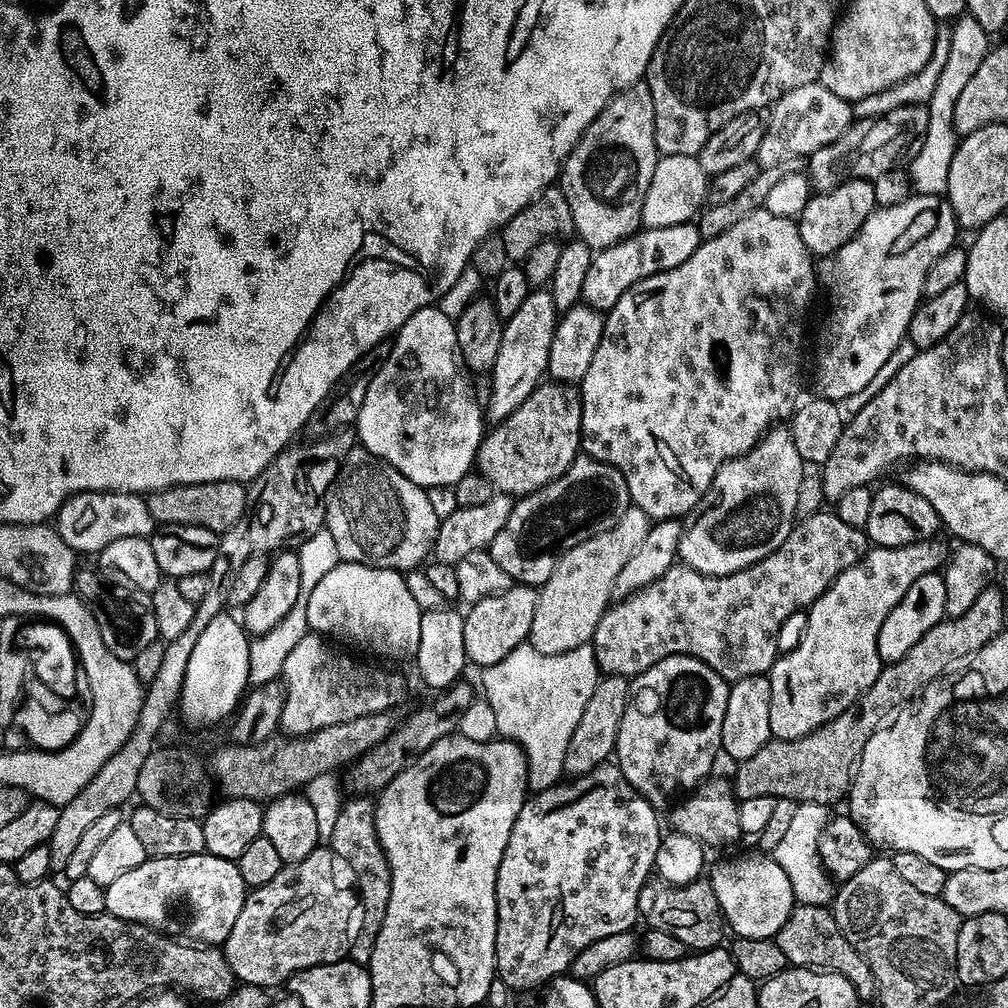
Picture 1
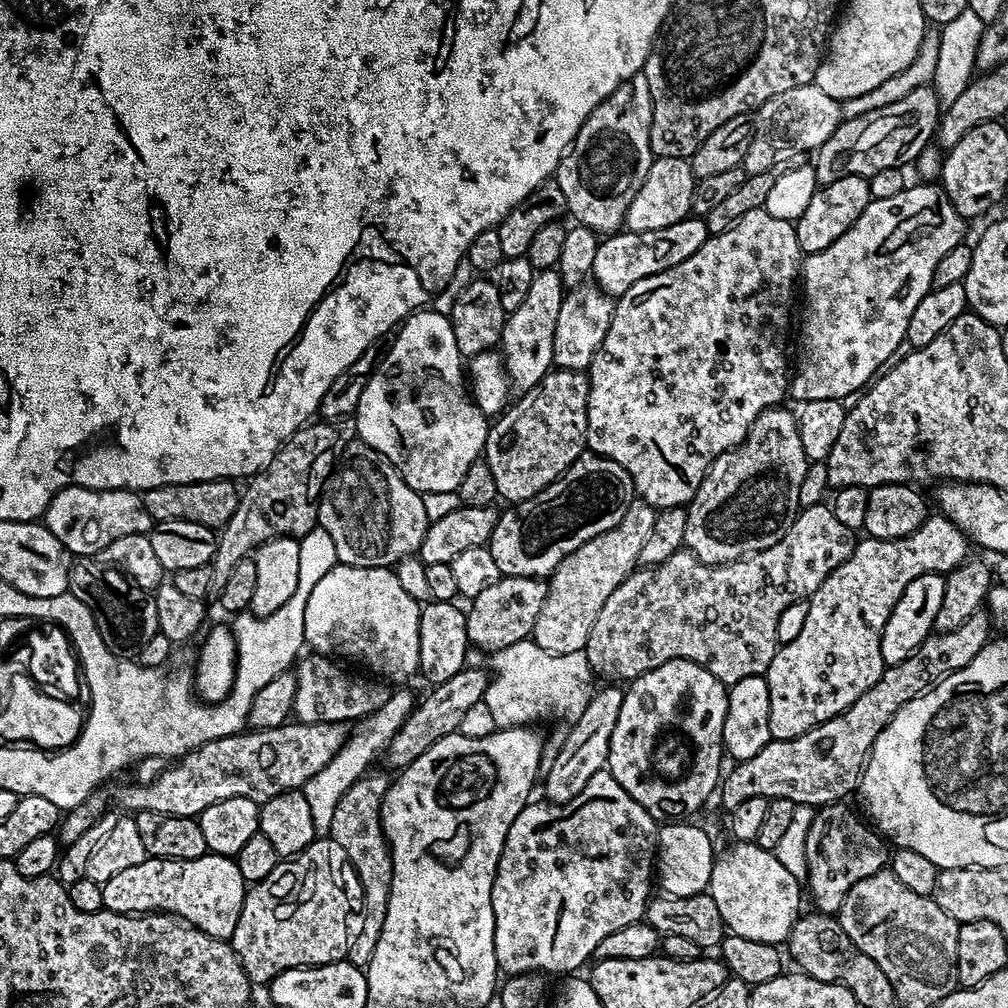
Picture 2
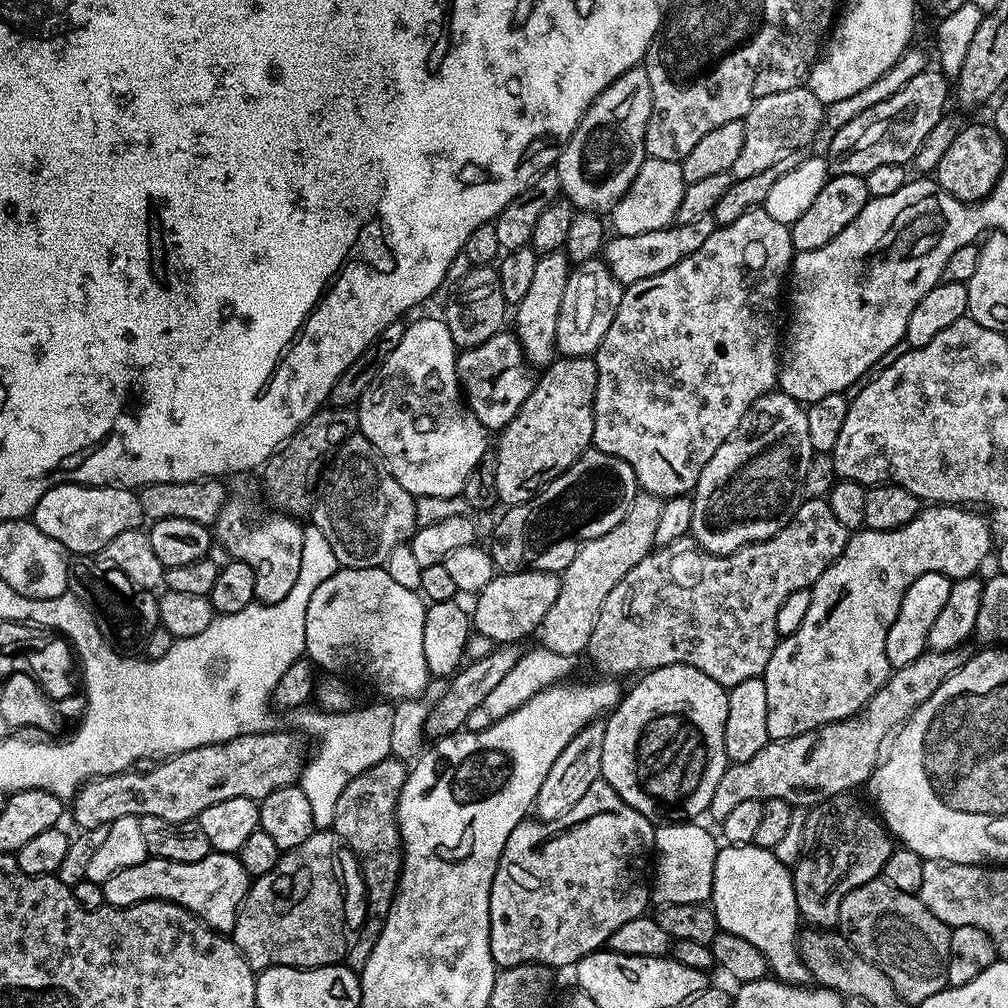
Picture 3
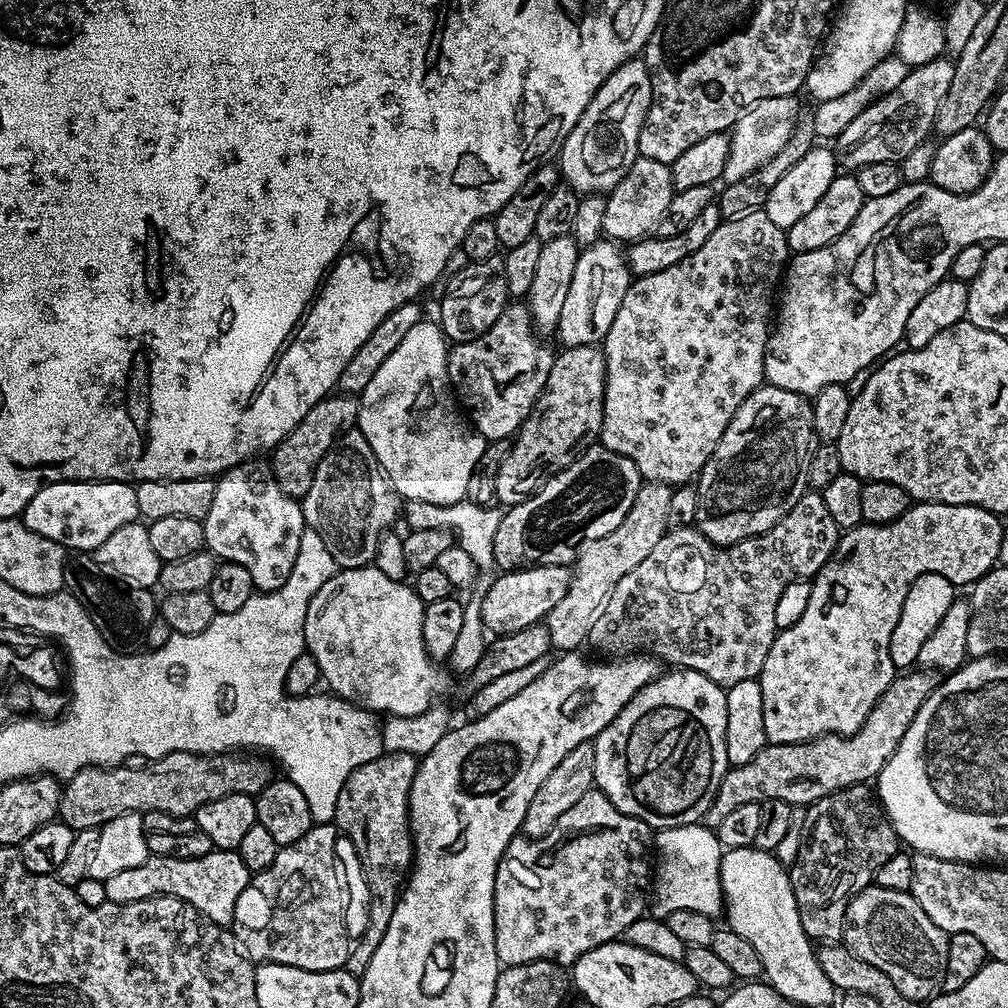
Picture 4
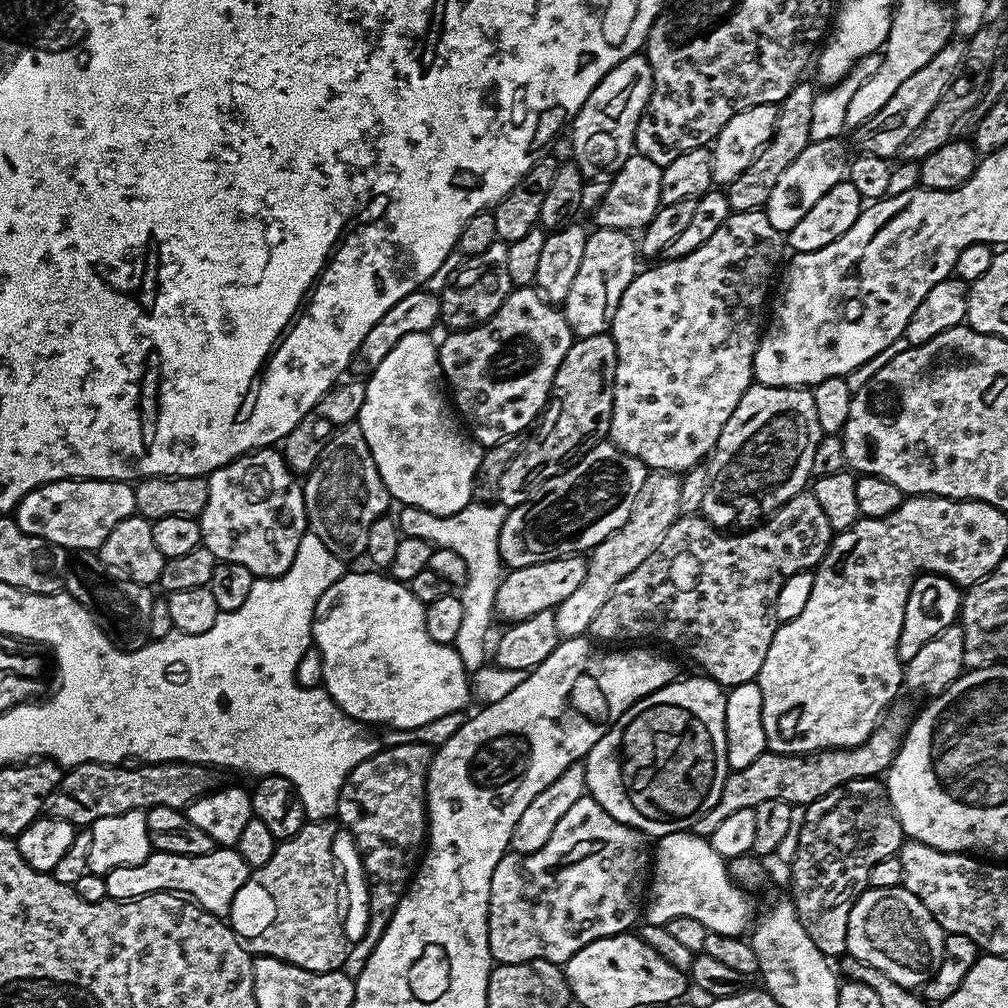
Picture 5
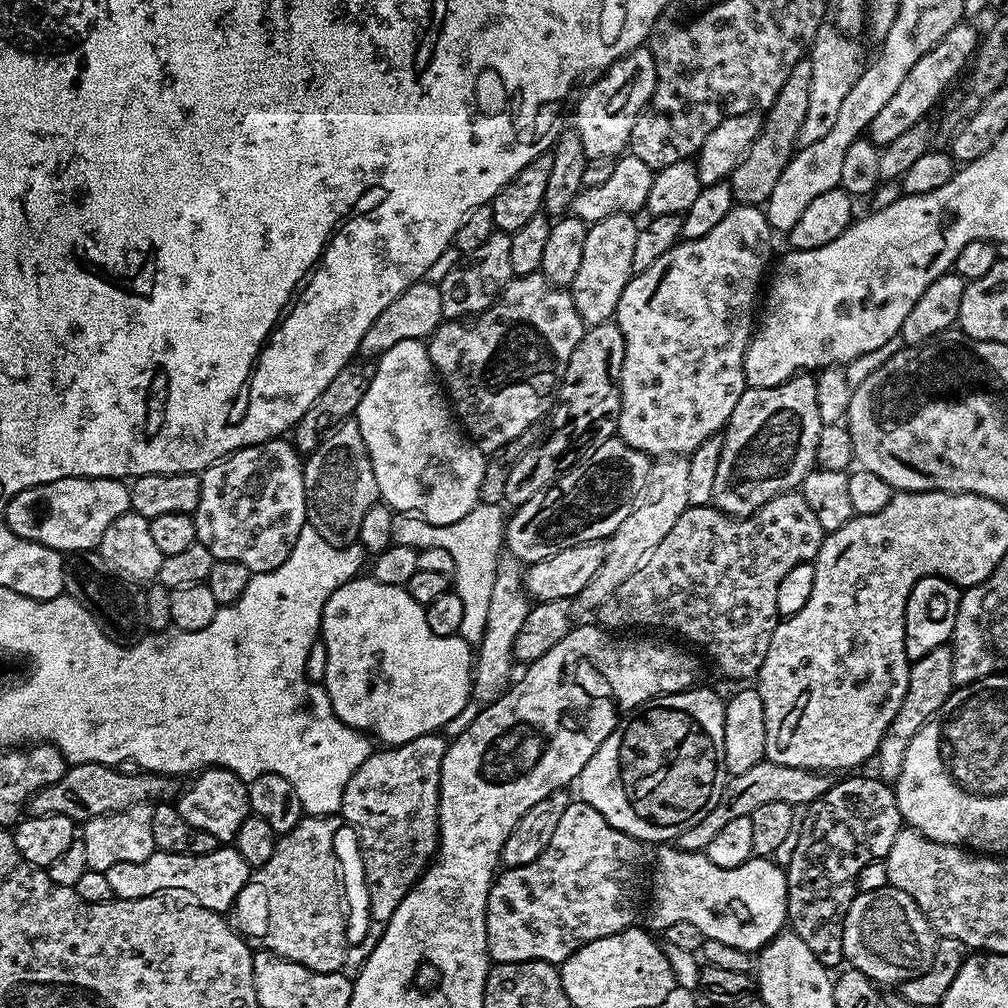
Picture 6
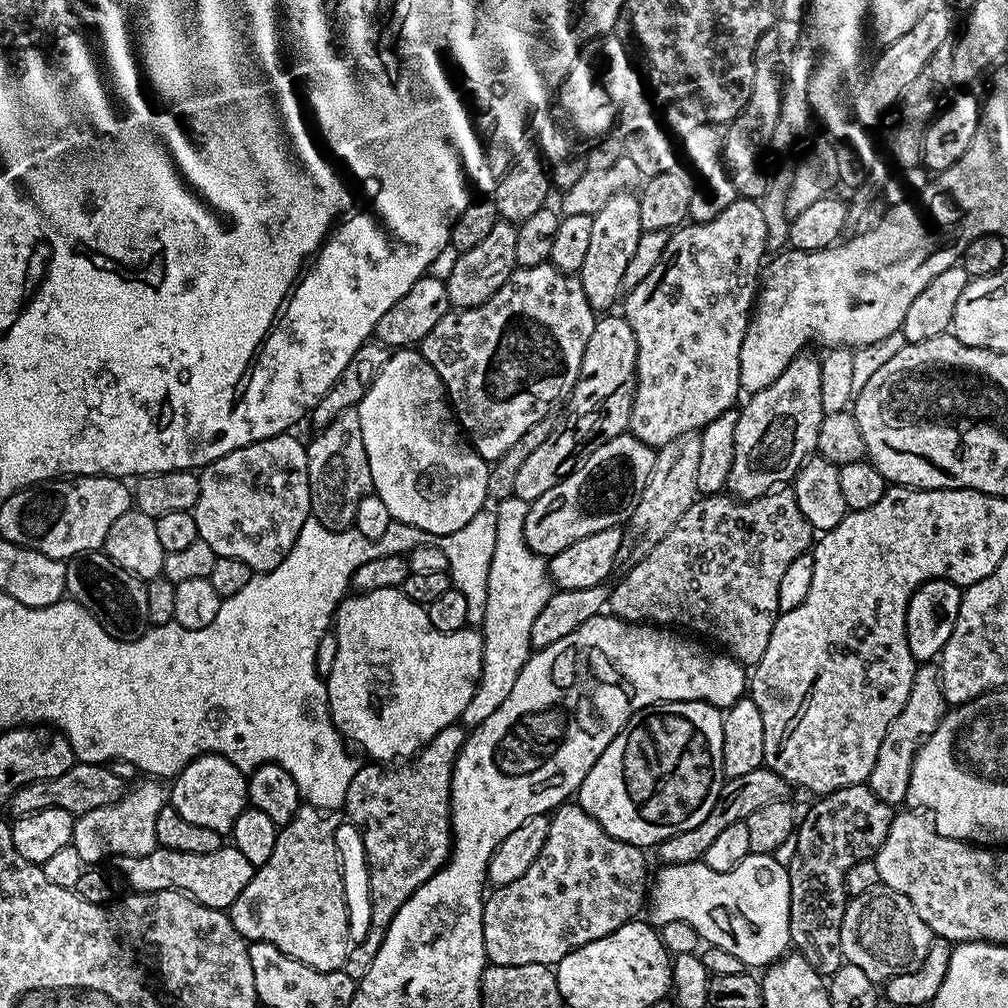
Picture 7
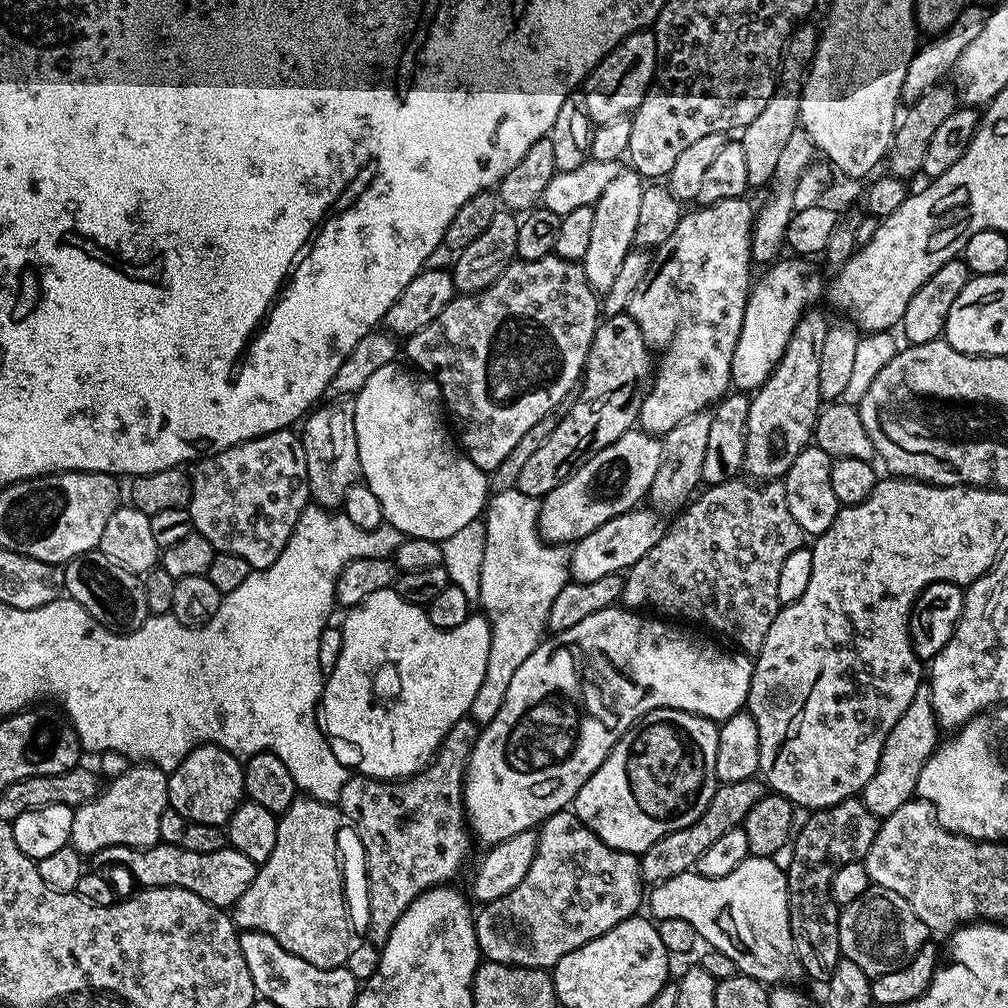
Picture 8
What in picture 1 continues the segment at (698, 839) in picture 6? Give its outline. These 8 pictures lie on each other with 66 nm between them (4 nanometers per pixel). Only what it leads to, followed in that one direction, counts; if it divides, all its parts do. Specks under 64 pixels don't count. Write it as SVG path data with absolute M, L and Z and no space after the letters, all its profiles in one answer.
M990 586L978 594L966 614L950 616L930 626L930 630L926 630L926 634L922 634L902 658L881 667L878 678L874 678L871 686L853 704L846 706L846 710L830 722L818 726L818 730L797 740L773 738L754 754L754 758L739 761L737 768L740 769L734 775L737 800L774 796L778 800L790 798L801 804L818 802L829 806L835 805L835 800L843 801L852 786L853 772L866 742L870 742L885 721L909 700L915 700L926 685L967 661L1005 631L1003 595L1005 593L999 587Z

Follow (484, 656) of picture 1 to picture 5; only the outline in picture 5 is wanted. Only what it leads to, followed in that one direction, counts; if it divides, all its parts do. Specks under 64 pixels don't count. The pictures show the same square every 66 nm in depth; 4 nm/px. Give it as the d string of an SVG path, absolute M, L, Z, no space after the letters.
M580 554L511 569L498 586L496 616L504 619L504 622L515 622L530 618L530 614L542 614L542 610L554 610L566 602L566 598L570 598L578 586L582 586L582 578L586 578L587 569L588 561Z

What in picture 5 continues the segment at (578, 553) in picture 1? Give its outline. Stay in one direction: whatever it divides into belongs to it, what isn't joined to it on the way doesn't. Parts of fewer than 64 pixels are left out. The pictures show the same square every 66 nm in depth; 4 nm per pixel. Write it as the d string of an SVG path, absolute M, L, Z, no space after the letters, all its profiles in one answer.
M649 471L646 482L642 482L642 486L638 489L638 498L634 498L634 510L630 510L630 518L626 518L626 522L622 522L622 526L618 526L618 530L610 534L610 538L602 538L602 542L598 542L598 546L594 546L591 552L587 553L588 569L586 578L582 578L582 586L578 586L578 590L574 590L574 594L570 594L566 602L562 602L554 609L554 622L558 626L558 634L561 638L585 635L590 622L594 622L594 614L598 614L606 598L614 594L614 586L618 586L618 582L622 582L626 574L638 570L638 566L642 566L642 562L646 562L646 558L650 558L650 554L658 550L658 542L666 538L666 530L670 530L670 526L674 526L674 522L682 515L678 510L678 498L682 491L680 481L681 477L674 472Z

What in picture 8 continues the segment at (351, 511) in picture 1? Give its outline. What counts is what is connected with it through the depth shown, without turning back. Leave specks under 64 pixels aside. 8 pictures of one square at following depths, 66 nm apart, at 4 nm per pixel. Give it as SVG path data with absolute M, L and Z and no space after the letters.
M332 398L329 401L329 404L321 403L315 410L307 413L302 424L302 439L306 450L308 495L320 507L336 510L343 505L346 490L350 490L350 486L361 479L360 459L358 438L354 430L355 399Z

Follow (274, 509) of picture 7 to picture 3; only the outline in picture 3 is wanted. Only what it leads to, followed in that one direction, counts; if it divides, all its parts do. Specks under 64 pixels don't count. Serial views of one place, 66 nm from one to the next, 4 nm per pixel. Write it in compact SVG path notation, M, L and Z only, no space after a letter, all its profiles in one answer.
M233 495L222 506L214 525L214 536L229 553L231 559L246 562L254 570L254 594L261 604L282 602L298 582L298 566L302 566L302 538L304 528L299 519L287 514L258 516L252 513L252 504L244 496Z

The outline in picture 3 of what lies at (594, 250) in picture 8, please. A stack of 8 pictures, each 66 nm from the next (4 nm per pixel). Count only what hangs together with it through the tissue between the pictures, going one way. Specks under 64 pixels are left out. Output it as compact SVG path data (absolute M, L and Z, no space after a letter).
M595 258L575 265L568 274L562 306L558 306L557 353L560 356L595 354L602 338L606 338L606 330L610 330L610 322L614 322L614 314L618 314L624 290L625 285L619 284L603 259Z

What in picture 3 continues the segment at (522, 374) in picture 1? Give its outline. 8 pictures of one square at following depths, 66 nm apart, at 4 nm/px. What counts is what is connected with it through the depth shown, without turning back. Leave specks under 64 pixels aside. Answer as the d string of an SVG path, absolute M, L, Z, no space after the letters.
M564 250L537 255L534 275L526 298L515 305L516 328L514 335L524 352L524 358L533 369L543 370L557 359L556 331L558 330L558 306L562 306L562 294L570 271L570 261Z

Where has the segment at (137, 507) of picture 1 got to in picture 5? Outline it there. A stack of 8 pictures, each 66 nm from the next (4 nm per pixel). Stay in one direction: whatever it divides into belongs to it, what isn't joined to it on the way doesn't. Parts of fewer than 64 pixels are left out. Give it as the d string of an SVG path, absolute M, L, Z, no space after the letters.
M55 480L53 484L30 490L30 494L23 496L14 509L15 522L22 530L26 530L26 534L46 538L46 542L54 542L69 550L99 549L100 544L106 542L106 534L110 534L110 530L114 530L122 518L134 515L137 515L134 487L122 480Z

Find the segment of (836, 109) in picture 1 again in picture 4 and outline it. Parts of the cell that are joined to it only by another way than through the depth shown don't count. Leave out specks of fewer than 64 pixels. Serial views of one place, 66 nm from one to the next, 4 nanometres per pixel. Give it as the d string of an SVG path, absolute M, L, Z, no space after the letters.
M775 96L774 98L762 98L756 104L749 106L745 112L737 118L730 129L728 141L730 142L730 154L726 154L726 164L720 175L724 184L733 184L746 174L754 174L758 166L770 162L786 142L790 142L792 132L796 129L800 112L799 99L796 96Z

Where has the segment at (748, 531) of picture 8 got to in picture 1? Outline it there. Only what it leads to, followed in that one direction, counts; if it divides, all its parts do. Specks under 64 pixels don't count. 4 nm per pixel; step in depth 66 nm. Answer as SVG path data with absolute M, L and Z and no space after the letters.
M821 510L814 513L813 516L797 519L786 538L786 542L782 542L782 546L778 546L778 550L766 554L766 558L762 558L758 562L751 564L749 568L743 568L734 574L704 576L700 572L695 572L692 568L686 567L685 564L677 562L673 564L670 570L666 570L666 574L662 574L662 578L650 582L645 588L639 588L637 592L632 592L628 596L617 599L615 603L604 611L590 641L594 650L596 664L600 667L603 675L634 678L639 672L650 670L650 666L654 666L659 660L667 656L693 656L702 662L706 662L706 666L710 666L721 678L729 682L741 680L742 678L750 678L751 676L765 675L771 672L772 663L775 662L778 655L776 643L778 642L778 630L782 626L782 622L786 622L786 618L790 618L790 614L811 608L812 603L831 586L834 578L838 578L838 574L842 574L847 568L858 563L868 553L869 547L870 541L865 529L855 528L848 525L847 522L842 522L842 518L838 518L835 511Z

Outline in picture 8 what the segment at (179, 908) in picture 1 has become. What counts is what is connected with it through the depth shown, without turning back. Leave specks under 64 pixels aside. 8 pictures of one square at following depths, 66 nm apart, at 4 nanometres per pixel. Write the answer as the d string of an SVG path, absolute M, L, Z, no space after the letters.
M163 842L152 848L127 848L110 846L101 852L91 853L91 867L96 870L108 870L111 864L128 868L128 872L137 880L137 885L146 888L185 888L198 894L206 902L225 910L231 909L238 898L254 882L258 865L250 862L246 854L238 854L226 847L214 854L190 854L190 850L178 850Z

